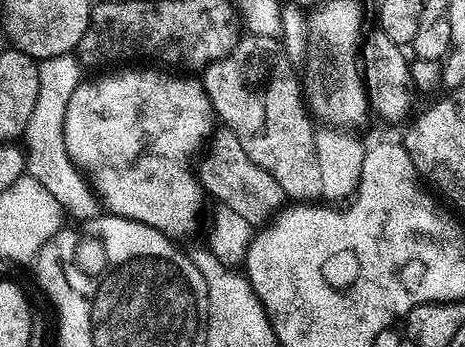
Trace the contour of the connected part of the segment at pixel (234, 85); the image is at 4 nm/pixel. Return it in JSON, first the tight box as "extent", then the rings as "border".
{"extent":[202,46,322,202],"border":[[[238,46],[229,56],[204,69],[202,83],[219,123],[229,128],[242,142],[248,157],[282,186],[285,197],[292,202],[316,202],[322,197],[322,177],[318,171],[314,120],[304,103],[302,80],[297,69],[292,69],[293,61],[287,55],[279,55],[244,56],[243,47]]]}

